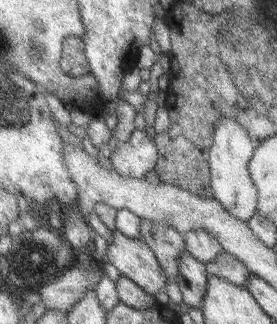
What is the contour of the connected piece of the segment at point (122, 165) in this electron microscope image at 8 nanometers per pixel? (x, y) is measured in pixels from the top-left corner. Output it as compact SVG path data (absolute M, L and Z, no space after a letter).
M135 130L128 140L116 144L108 161L113 171L121 177L142 179L154 169L156 158L158 155L151 134Z

